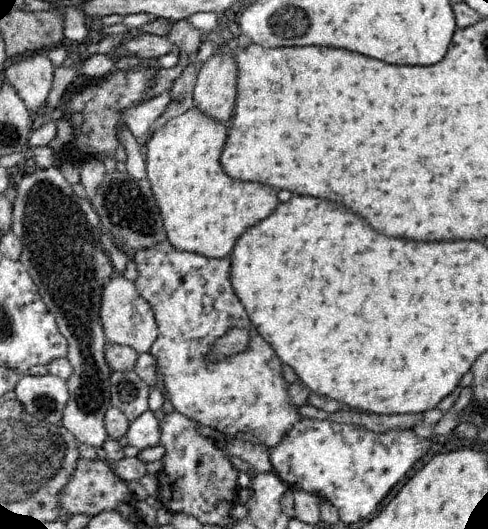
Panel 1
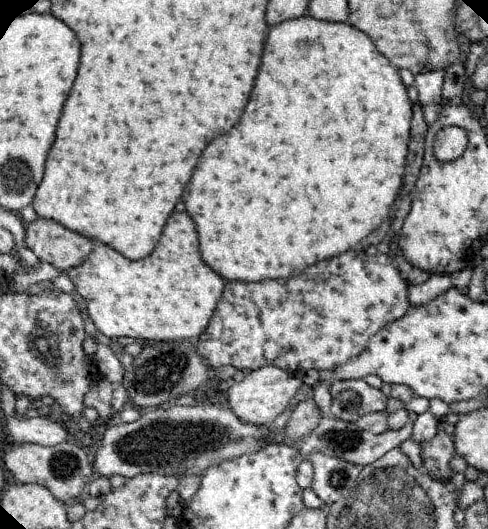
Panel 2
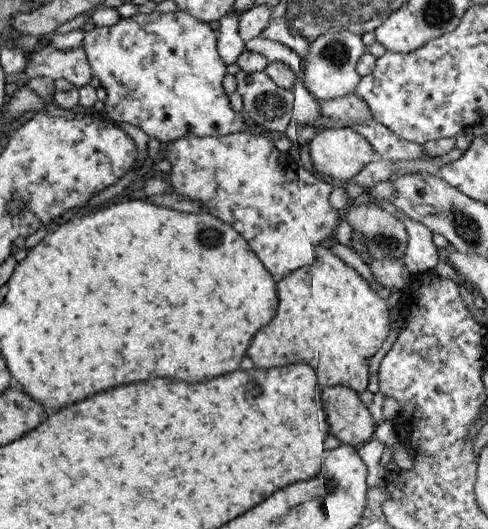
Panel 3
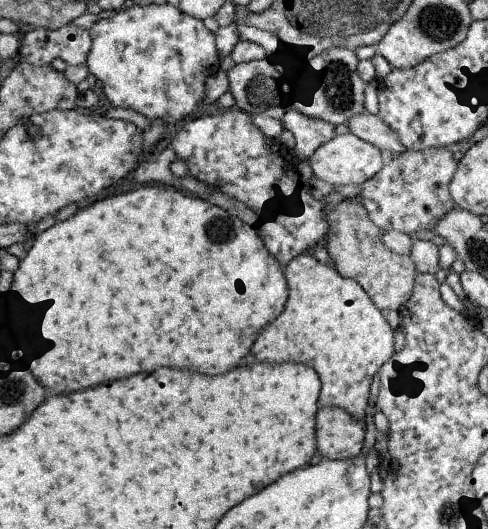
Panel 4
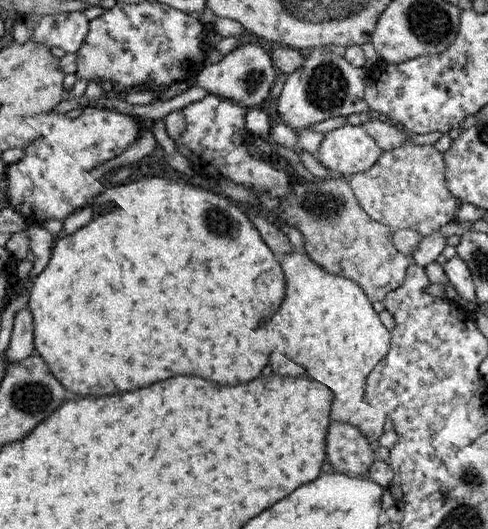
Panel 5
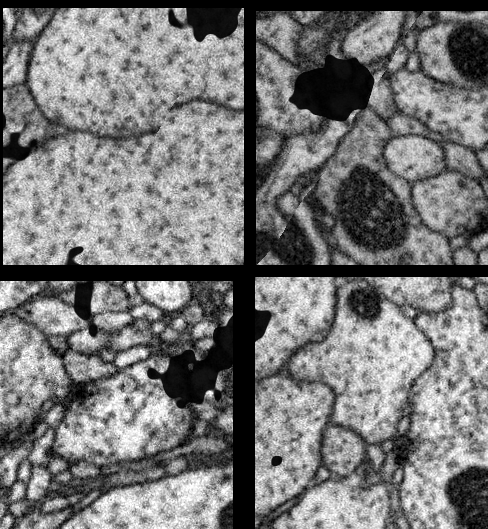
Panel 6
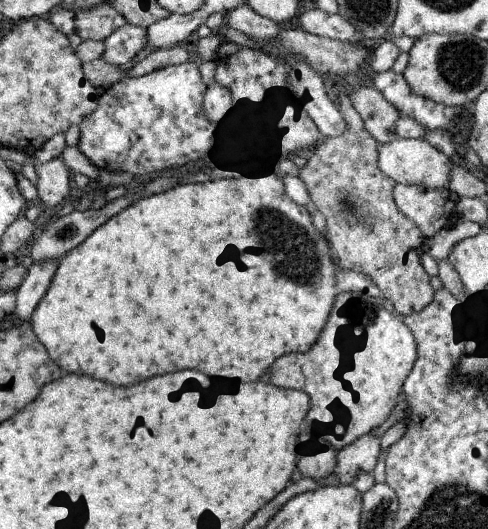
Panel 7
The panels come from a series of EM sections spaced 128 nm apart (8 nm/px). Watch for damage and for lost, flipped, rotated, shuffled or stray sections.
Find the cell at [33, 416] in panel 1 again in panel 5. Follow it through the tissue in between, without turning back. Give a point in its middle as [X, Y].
[326, 87]

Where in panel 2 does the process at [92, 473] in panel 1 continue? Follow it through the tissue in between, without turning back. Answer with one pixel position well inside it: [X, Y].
[436, 453]

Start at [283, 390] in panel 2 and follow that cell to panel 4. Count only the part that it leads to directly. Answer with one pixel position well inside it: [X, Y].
[345, 161]

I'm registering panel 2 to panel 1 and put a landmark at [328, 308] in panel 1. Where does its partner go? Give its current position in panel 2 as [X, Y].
[302, 190]

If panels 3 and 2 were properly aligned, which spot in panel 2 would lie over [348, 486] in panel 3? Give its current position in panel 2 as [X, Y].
[3, 186]

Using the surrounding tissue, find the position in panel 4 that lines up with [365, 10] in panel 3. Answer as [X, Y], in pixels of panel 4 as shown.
[365, 20]

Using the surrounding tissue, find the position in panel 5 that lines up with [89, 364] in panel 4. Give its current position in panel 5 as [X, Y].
[101, 372]

